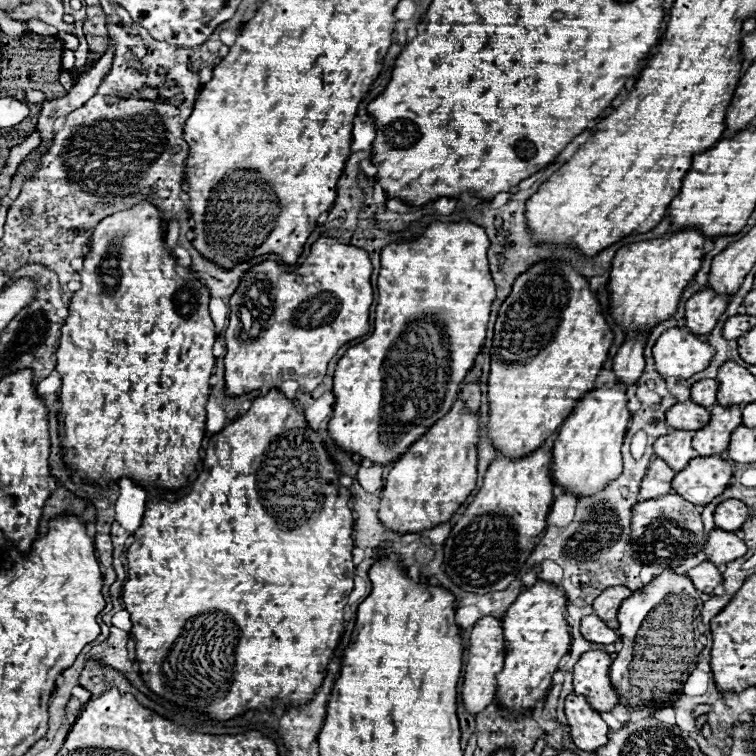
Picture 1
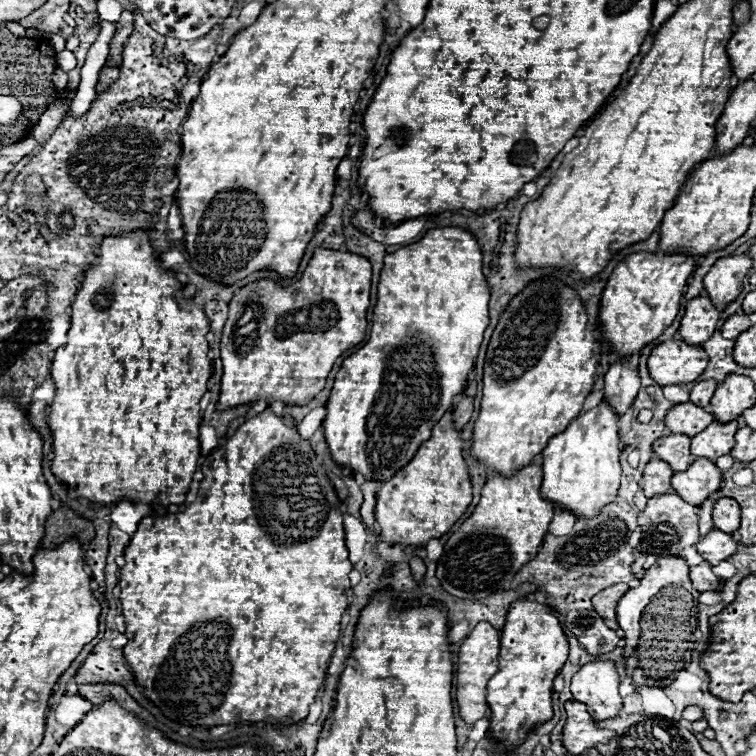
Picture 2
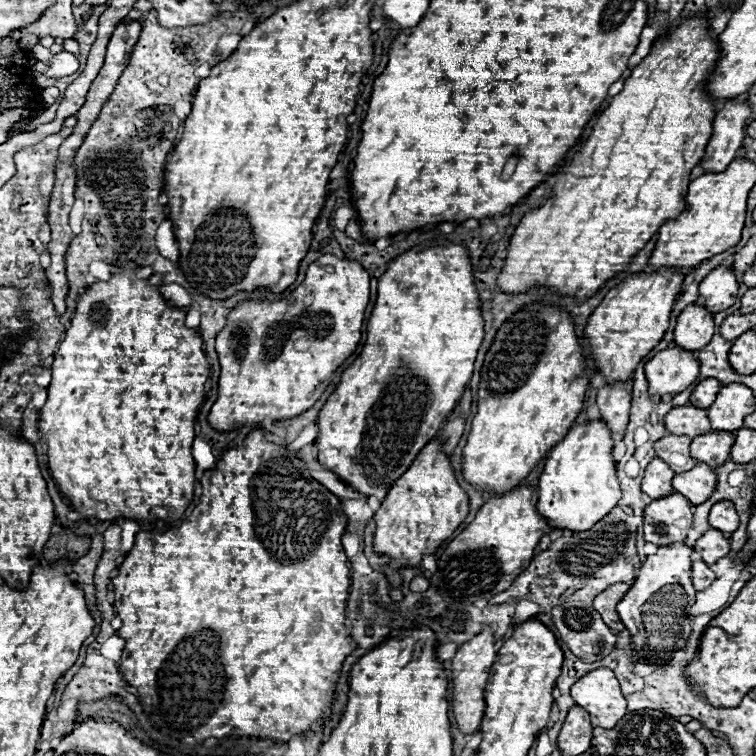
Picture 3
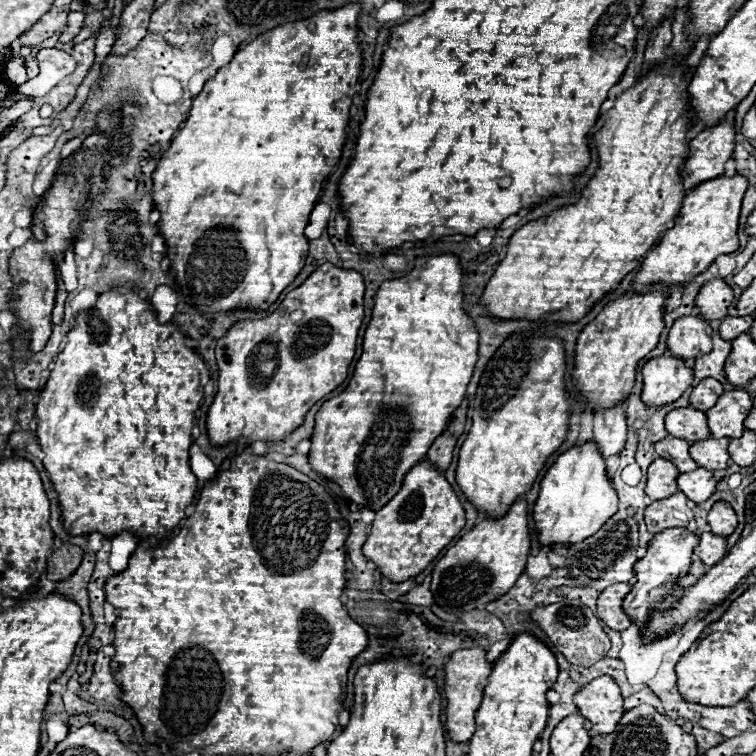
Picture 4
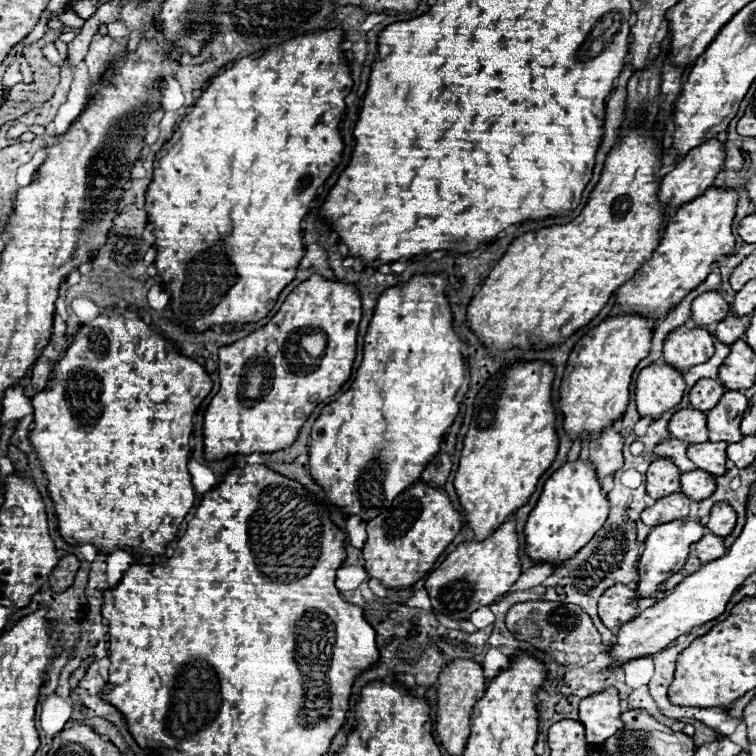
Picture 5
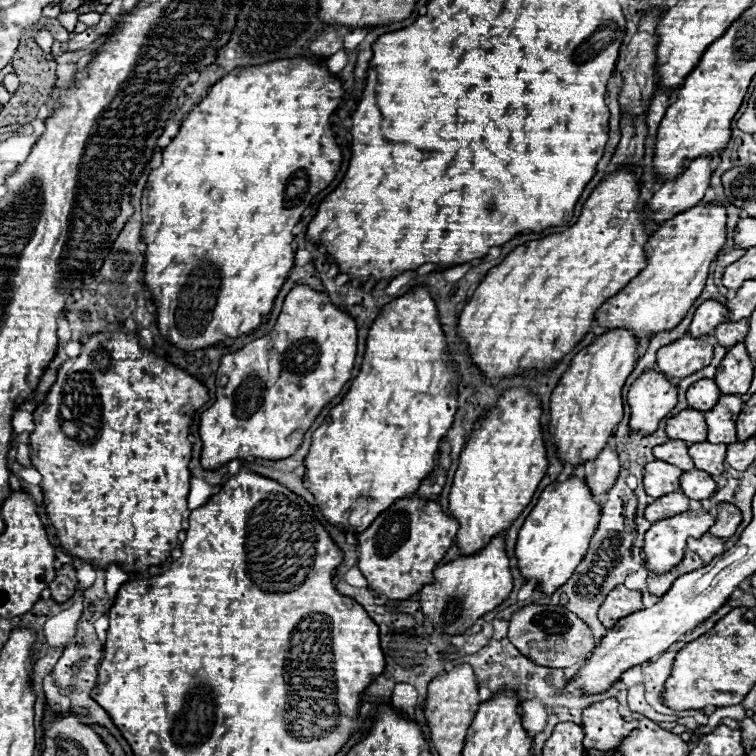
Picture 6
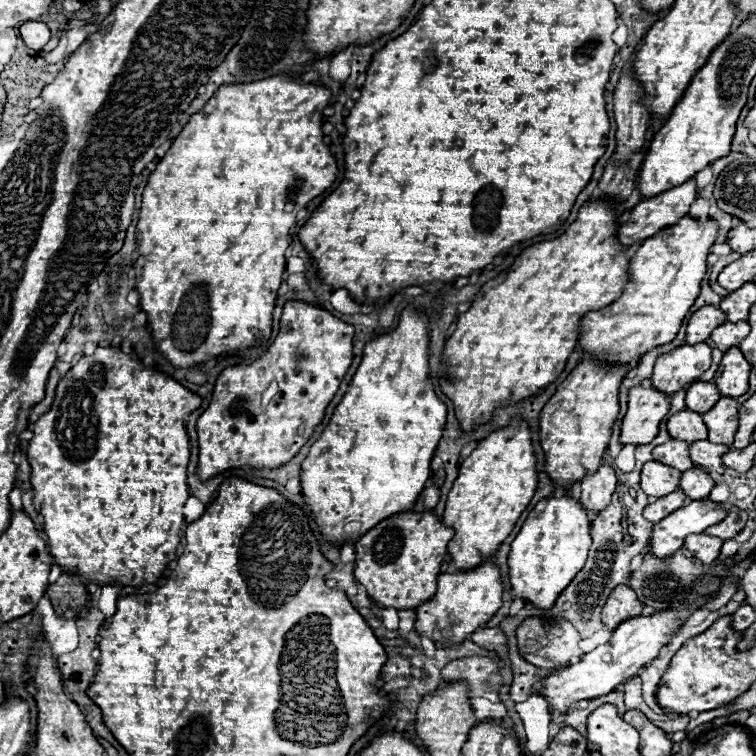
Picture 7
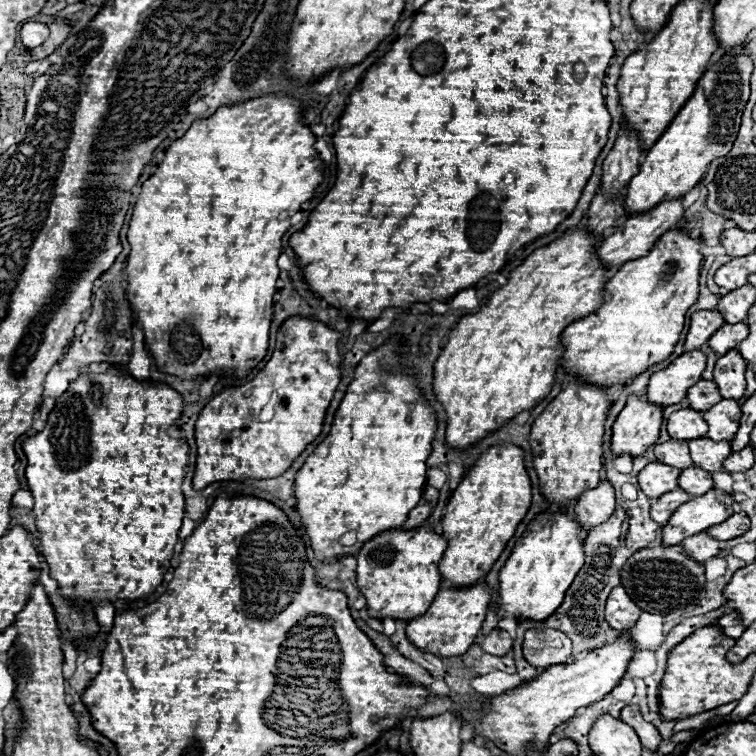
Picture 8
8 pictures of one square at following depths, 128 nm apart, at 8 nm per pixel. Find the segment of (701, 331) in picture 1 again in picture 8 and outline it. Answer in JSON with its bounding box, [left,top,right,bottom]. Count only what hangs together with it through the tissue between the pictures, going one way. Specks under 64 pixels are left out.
[646,350,706,408]

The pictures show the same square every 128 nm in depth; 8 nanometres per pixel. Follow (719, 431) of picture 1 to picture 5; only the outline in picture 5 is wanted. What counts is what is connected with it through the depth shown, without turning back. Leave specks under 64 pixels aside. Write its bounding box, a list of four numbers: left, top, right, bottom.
[688,442,726,476]

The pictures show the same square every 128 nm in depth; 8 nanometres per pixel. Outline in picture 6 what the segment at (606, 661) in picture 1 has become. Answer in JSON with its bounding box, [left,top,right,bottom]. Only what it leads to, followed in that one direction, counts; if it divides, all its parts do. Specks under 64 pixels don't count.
[582,698,632,752]

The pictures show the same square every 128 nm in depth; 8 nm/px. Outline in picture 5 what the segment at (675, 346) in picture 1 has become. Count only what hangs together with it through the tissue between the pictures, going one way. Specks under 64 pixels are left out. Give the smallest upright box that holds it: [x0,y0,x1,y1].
[634,364,684,420]

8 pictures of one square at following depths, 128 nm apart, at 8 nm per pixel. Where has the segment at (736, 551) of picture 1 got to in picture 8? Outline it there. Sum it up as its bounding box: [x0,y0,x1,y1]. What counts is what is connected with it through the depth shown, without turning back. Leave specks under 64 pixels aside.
[682,532,720,562]

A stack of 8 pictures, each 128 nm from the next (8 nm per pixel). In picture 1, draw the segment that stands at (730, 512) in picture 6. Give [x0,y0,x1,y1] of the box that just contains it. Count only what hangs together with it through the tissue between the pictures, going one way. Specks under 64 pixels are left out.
[714,500,748,532]

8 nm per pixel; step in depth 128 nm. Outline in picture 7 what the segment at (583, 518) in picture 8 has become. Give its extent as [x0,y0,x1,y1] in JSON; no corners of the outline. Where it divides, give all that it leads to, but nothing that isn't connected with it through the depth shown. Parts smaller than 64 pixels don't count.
[580,464,616,520]

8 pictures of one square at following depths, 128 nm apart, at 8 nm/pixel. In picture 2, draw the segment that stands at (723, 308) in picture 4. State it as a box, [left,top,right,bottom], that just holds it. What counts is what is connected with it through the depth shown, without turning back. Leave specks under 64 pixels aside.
[704,254,752,306]

